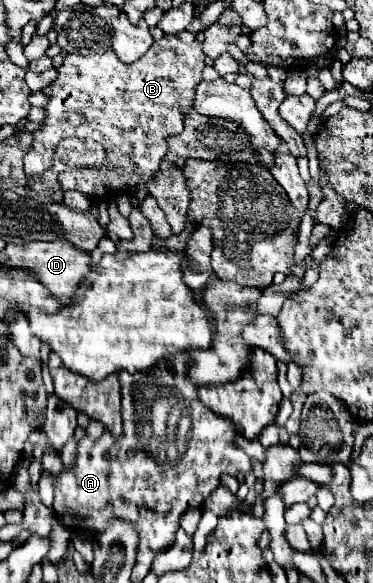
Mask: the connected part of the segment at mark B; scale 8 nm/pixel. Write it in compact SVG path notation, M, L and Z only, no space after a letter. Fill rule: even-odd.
M164 36L162 40L156 40L146 52L146 56L134 64L122 64L114 54L114 50L106 50L102 54L66 54L58 80L44 90L48 98L48 104L44 106L46 118L42 122L42 128L32 132L32 146L24 154L24 172L28 176L38 176L50 170L58 142L68 136L78 136L100 142L106 150L106 162L98 170L72 170L59 174L58 180L64 192L76 190L82 192L84 196L102 200L110 198L112 194L122 194L124 188L136 188L138 184L148 184L160 172L160 160L166 156L166 146L168 146L166 140L184 130L184 116L192 110L194 86L202 80L204 58L206 54L202 52L202 42L194 40L186 44L178 36ZM164 42L180 46L164 50Z

